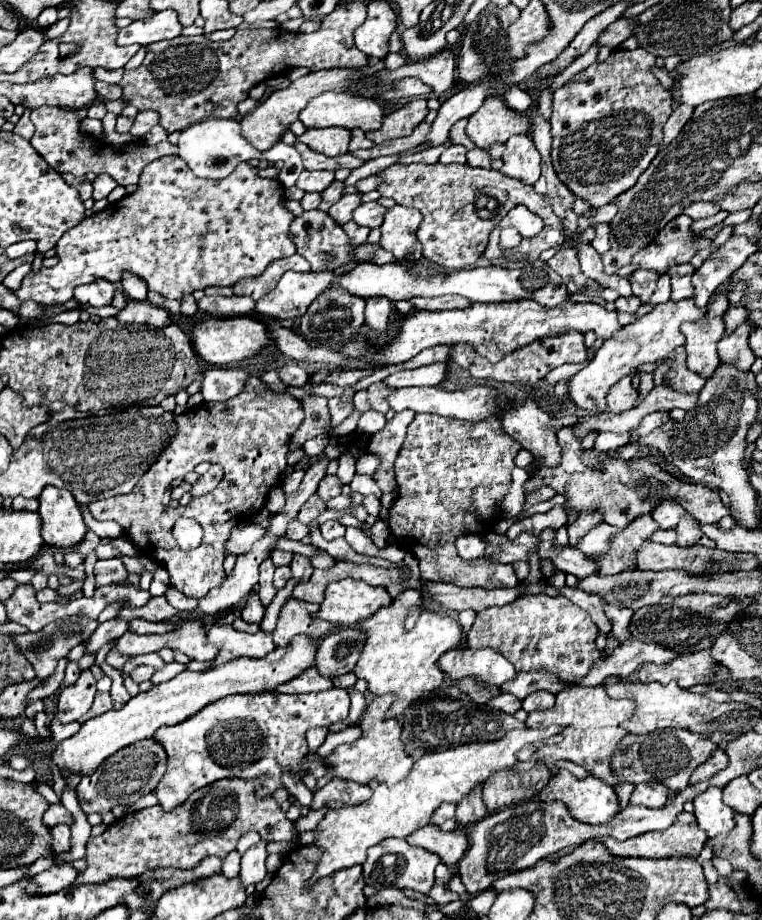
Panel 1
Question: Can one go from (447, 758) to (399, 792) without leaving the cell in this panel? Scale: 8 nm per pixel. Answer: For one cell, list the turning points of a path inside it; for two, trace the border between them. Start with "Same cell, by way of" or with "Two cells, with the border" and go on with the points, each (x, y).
Same cell, by way of (428, 775)

